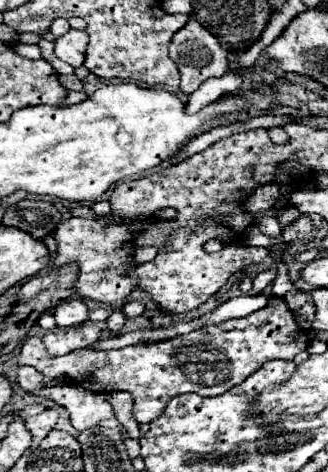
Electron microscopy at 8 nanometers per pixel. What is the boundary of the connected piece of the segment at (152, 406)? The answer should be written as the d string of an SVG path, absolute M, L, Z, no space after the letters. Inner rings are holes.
M271 298L269 304L263 310L257 310L245 318L231 318L215 326L197 328L189 334L159 342L159 344L143 344L143 346L125 346L121 350L95 350L85 348L77 352L69 352L65 356L49 356L49 352L43 346L41 338L27 338L21 346L17 362L23 366L33 366L37 372L43 374L43 386L53 386L57 380L71 380L85 390L91 392L129 392L133 396L133 416L137 422L151 422L157 416L161 416L165 404L175 398L177 394L195 392L201 396L217 396L227 392L229 388L241 384L247 380L253 372L257 372L267 360L293 360L301 350L305 350L309 344L309 338L303 330L299 330L299 324L295 322L293 312L287 308L283 298ZM207 328L219 328L217 334L209 334Z

